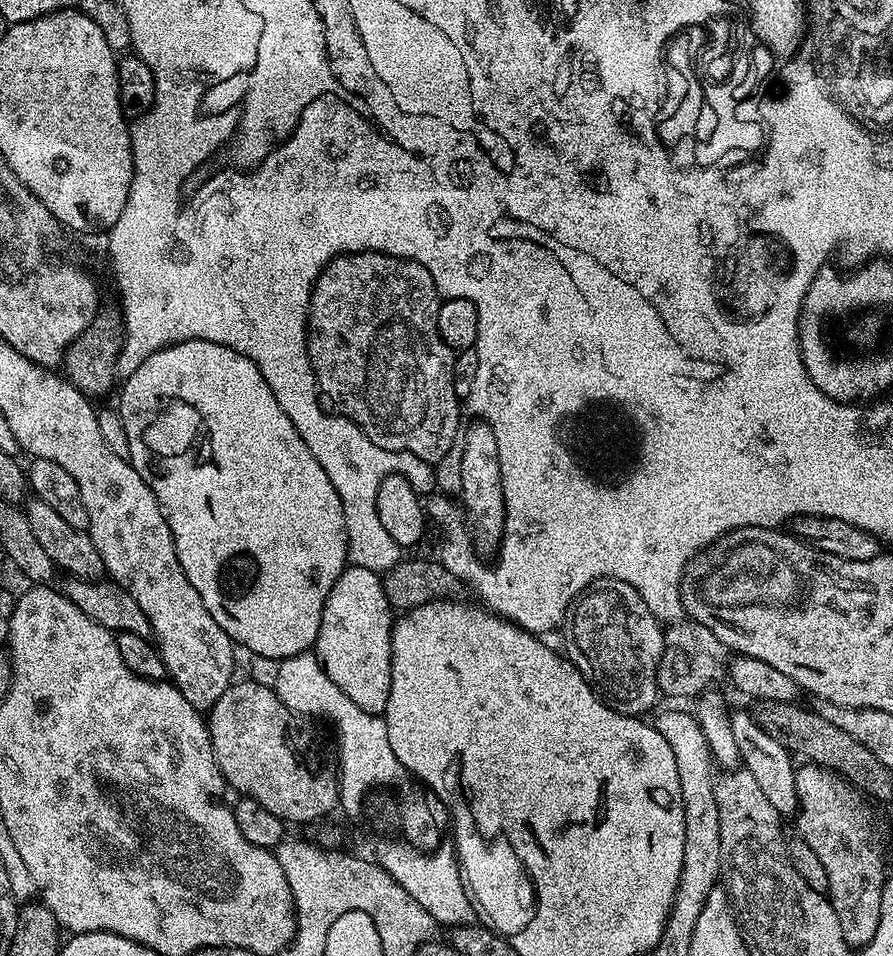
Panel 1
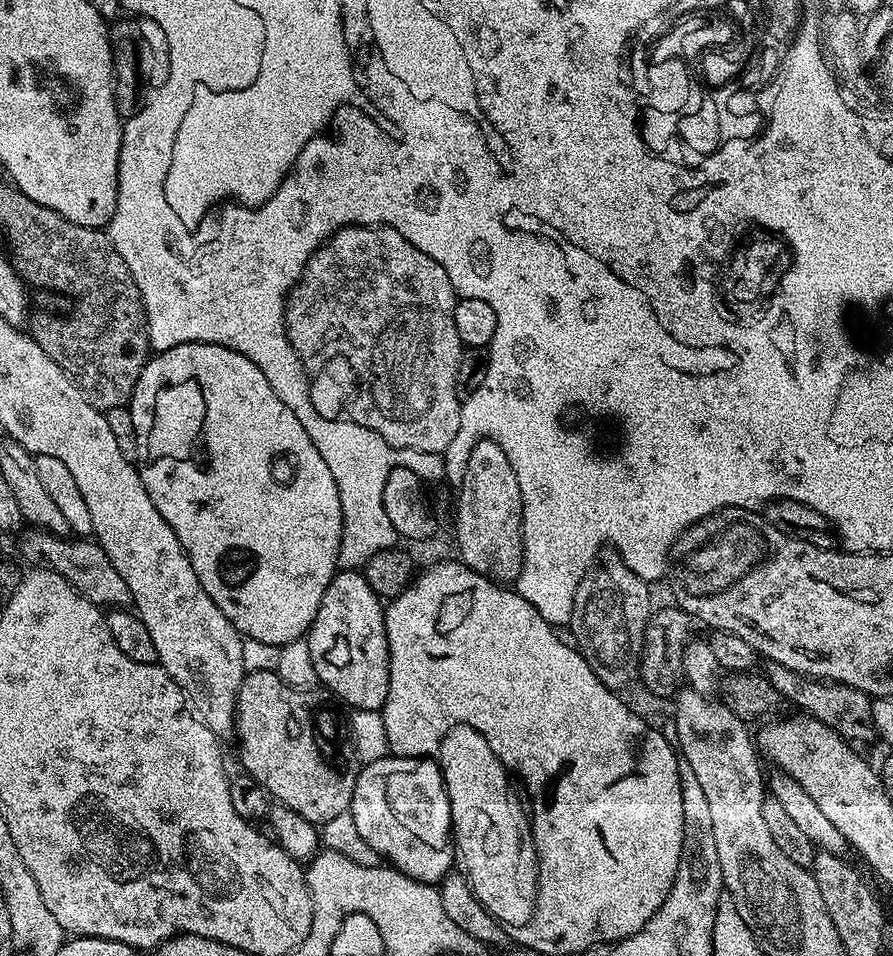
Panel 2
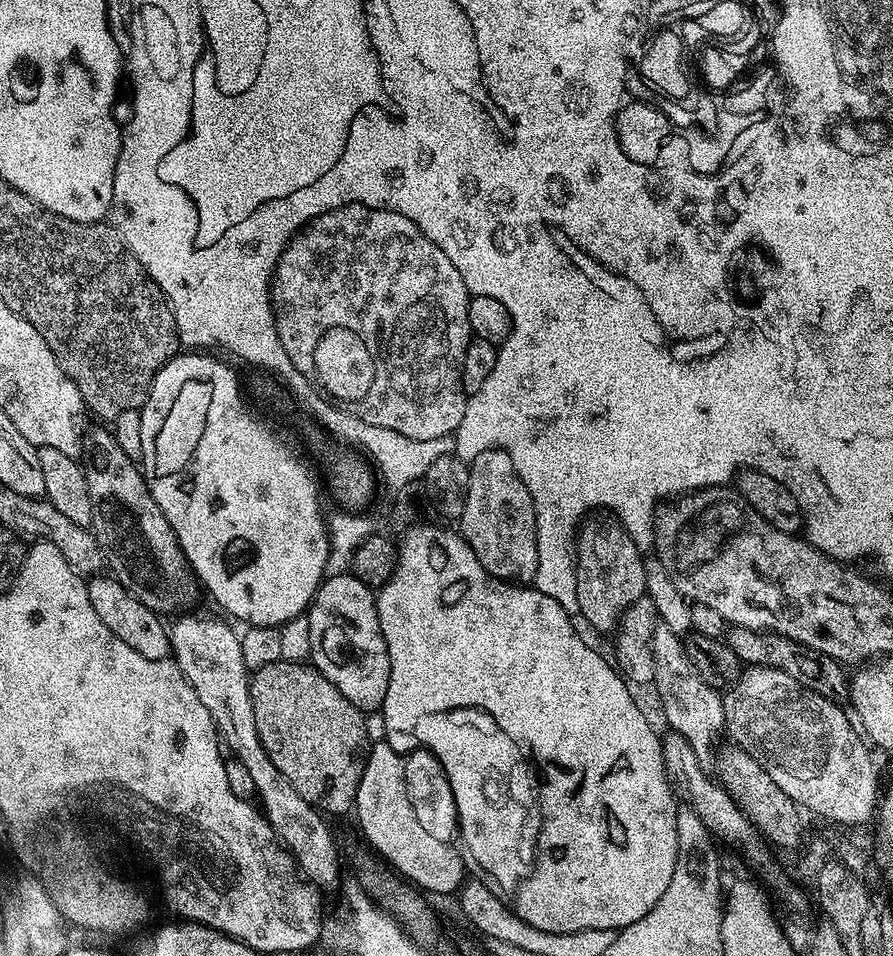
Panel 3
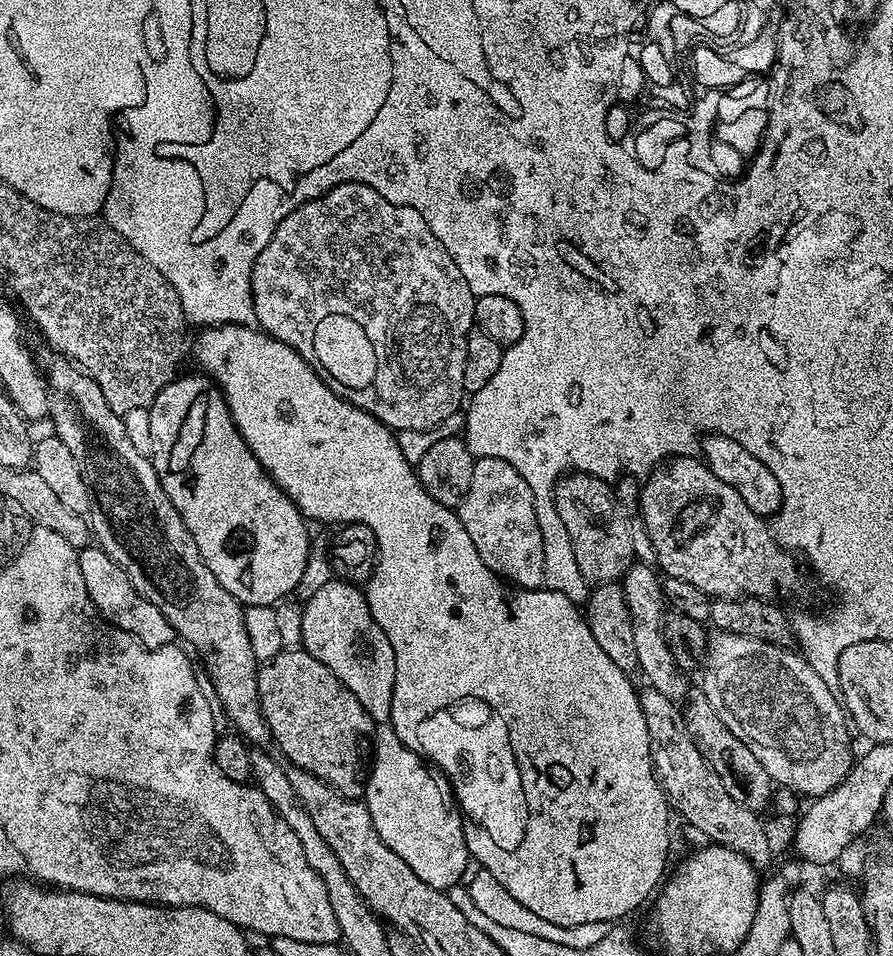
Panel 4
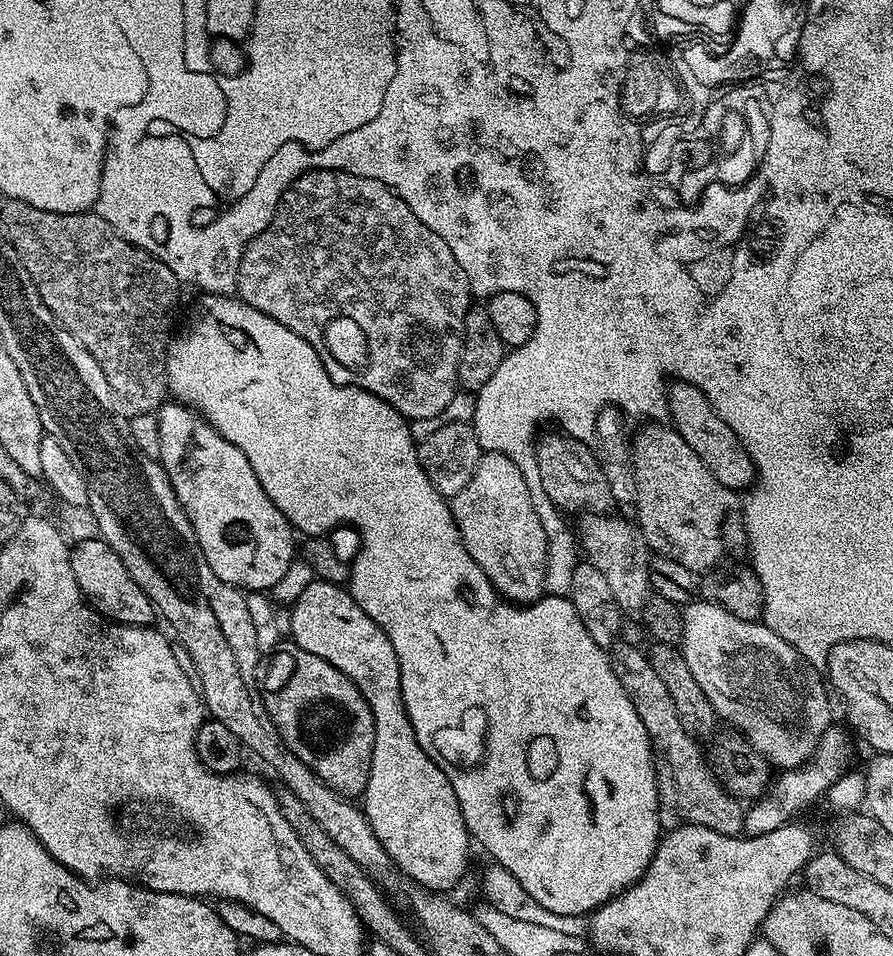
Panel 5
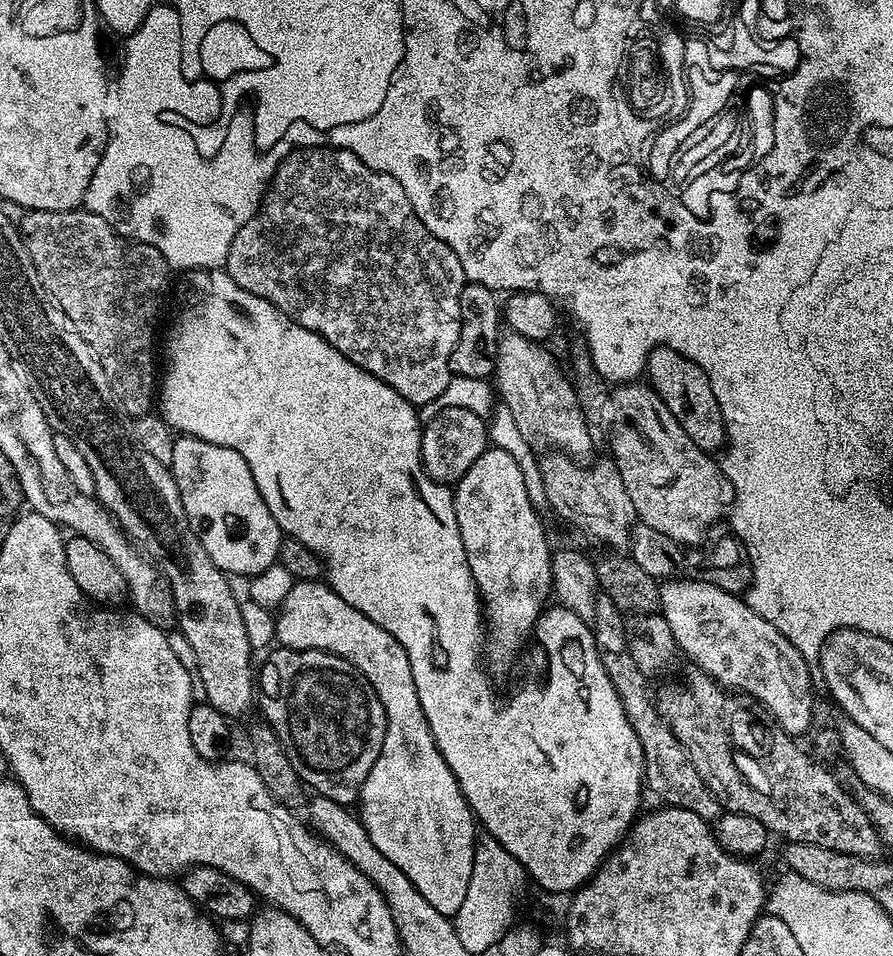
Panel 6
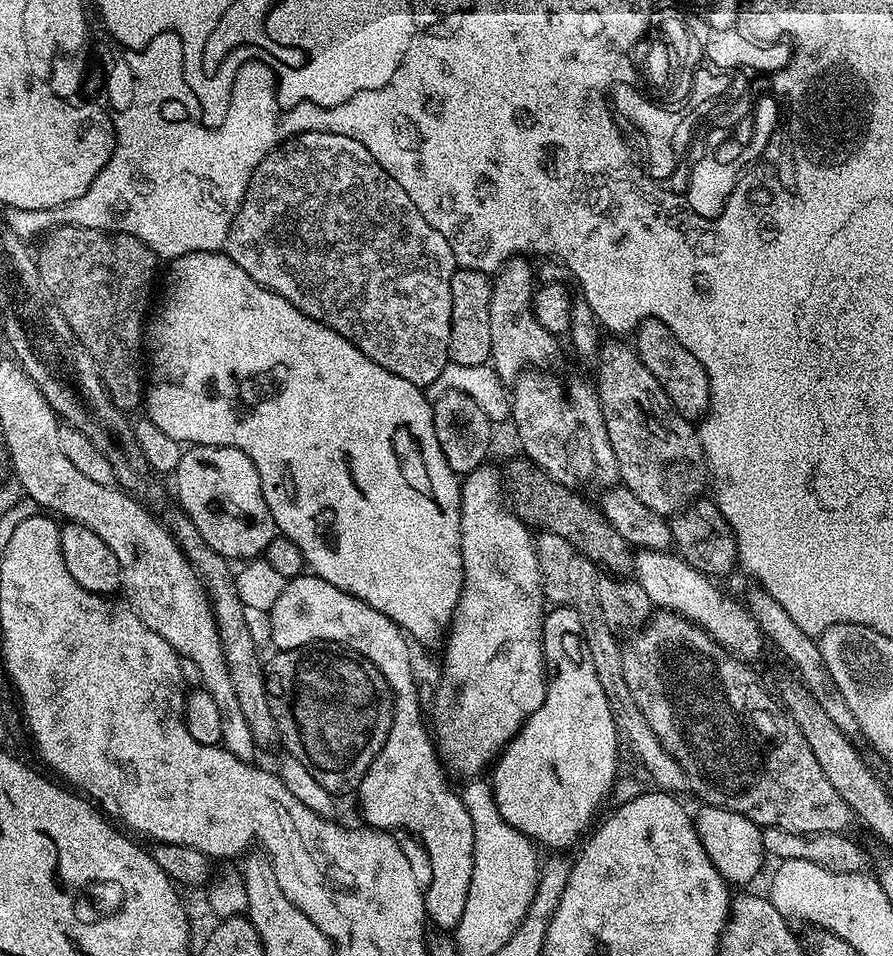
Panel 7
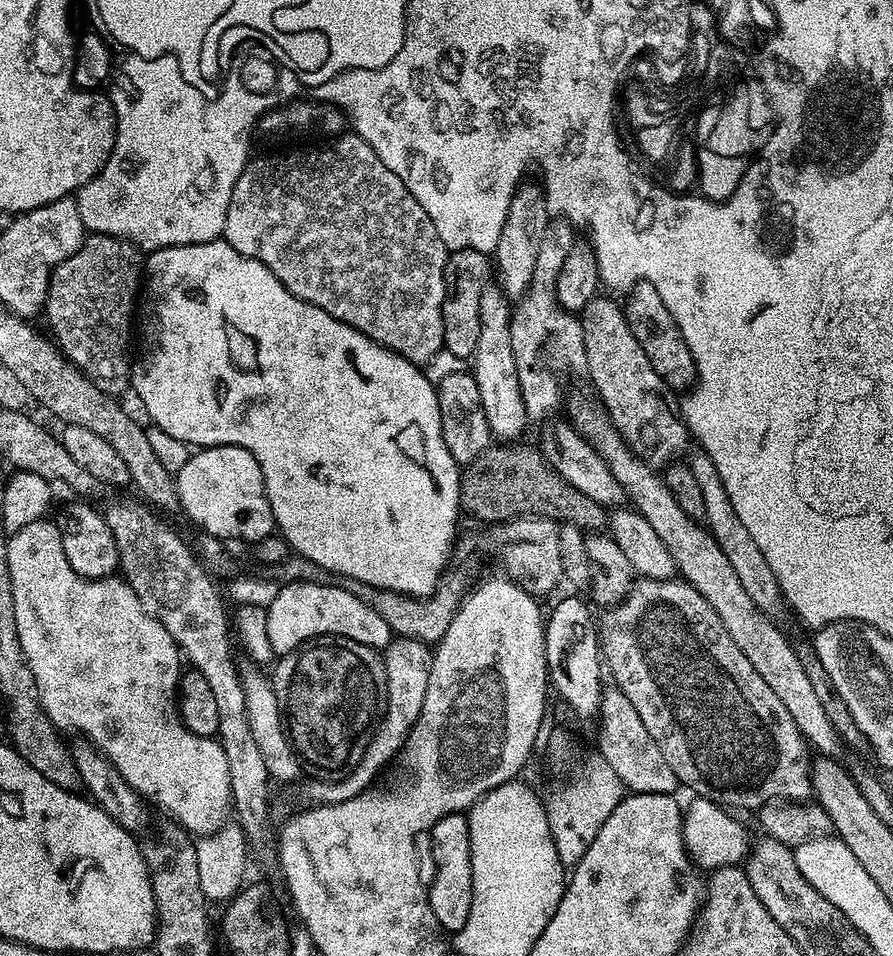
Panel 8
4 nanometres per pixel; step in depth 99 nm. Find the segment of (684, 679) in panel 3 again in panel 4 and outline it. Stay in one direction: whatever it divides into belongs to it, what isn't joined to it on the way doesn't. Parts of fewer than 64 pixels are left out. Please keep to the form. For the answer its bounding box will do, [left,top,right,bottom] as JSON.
[622,563,689,702]

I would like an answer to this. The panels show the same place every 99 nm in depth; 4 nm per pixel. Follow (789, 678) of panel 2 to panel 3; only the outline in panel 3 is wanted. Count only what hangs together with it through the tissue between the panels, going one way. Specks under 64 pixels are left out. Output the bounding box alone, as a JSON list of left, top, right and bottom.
[726,627,850,702]

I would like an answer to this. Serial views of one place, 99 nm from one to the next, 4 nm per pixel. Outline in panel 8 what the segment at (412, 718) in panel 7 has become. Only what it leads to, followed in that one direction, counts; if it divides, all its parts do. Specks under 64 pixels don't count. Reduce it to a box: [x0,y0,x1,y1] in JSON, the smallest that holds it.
[266,580,471,934]

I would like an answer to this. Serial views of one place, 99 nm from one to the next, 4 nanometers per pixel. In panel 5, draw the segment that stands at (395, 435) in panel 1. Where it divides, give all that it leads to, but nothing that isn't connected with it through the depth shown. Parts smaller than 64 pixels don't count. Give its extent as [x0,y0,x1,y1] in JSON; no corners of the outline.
[234,168,474,421]

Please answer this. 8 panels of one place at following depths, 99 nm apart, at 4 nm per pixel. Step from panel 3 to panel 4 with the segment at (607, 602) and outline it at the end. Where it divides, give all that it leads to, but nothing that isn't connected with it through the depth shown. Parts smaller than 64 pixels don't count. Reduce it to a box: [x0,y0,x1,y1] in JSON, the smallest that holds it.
[554,472,634,586]

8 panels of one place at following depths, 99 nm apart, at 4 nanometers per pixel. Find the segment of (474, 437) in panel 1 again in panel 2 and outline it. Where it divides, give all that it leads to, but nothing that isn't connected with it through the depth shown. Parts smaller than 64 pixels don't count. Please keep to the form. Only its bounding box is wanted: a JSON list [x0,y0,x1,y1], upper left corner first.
[456,439,524,582]

